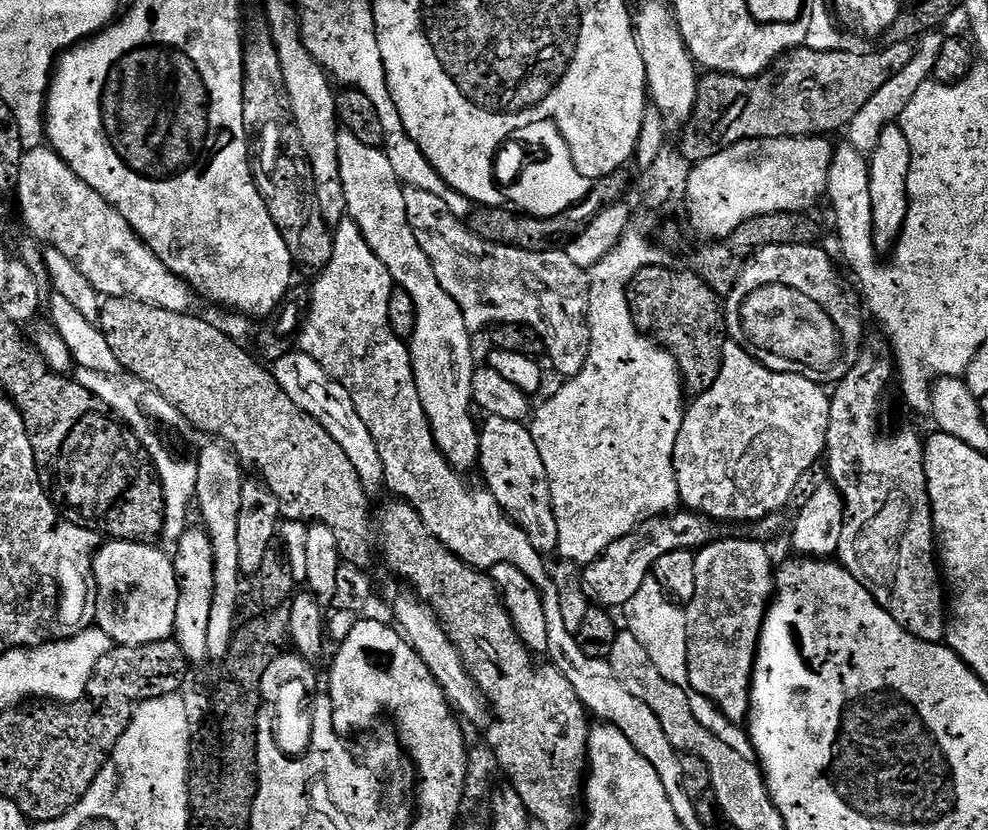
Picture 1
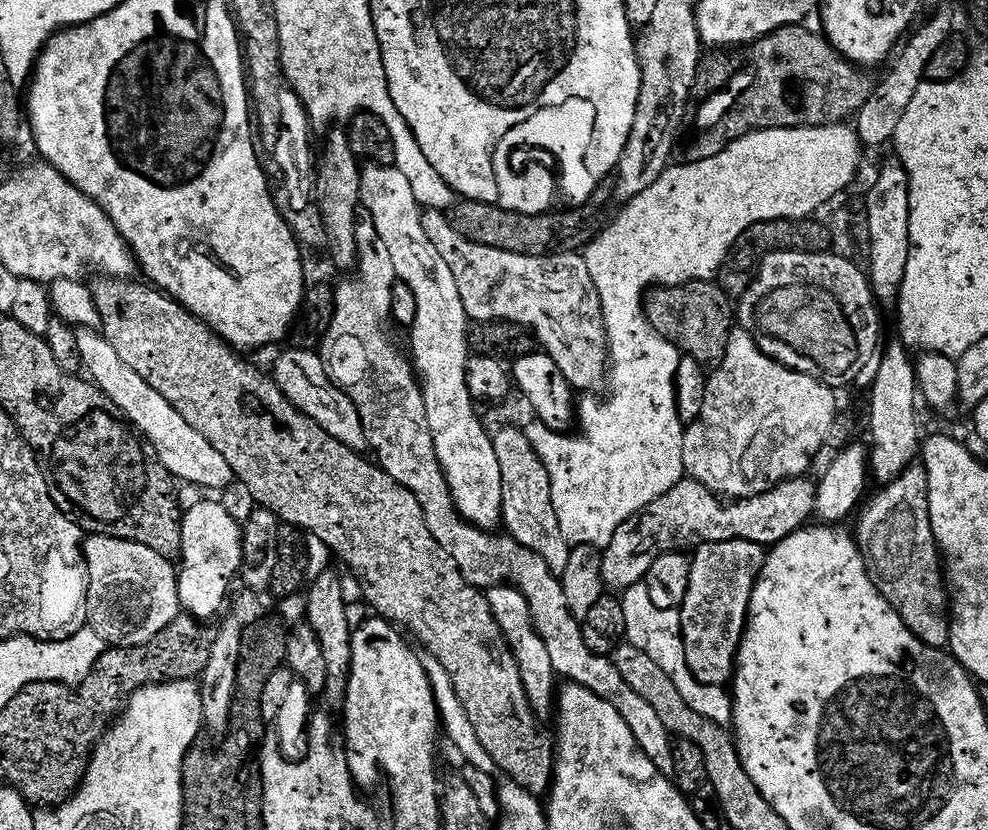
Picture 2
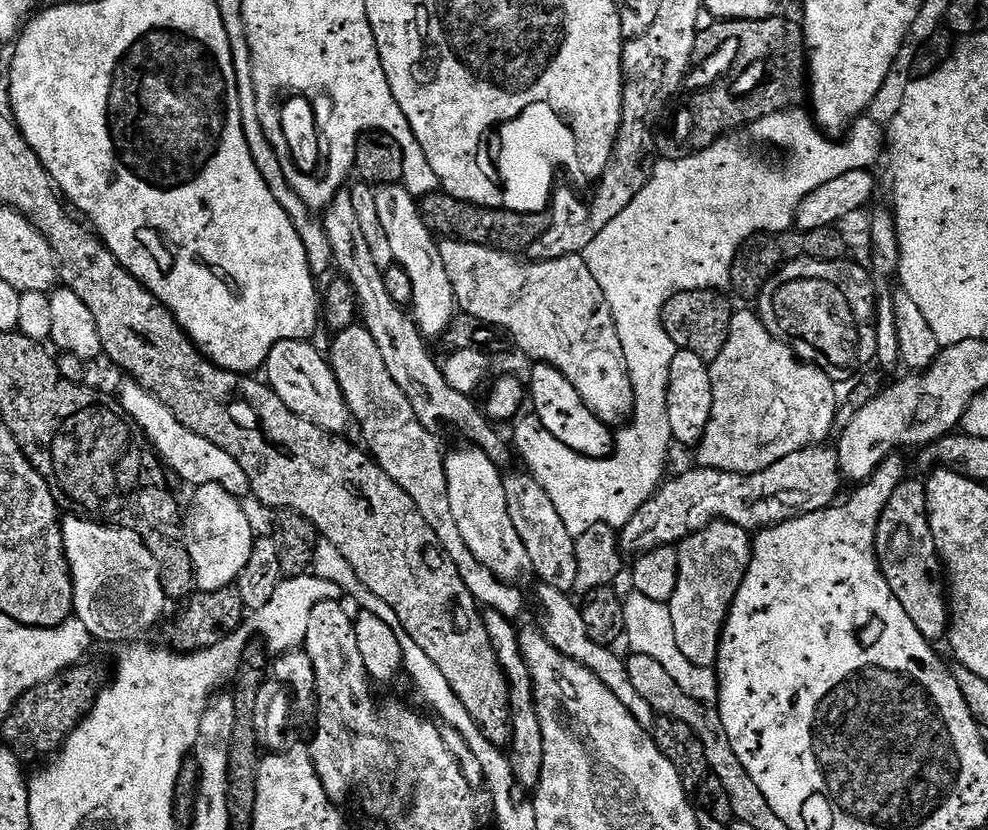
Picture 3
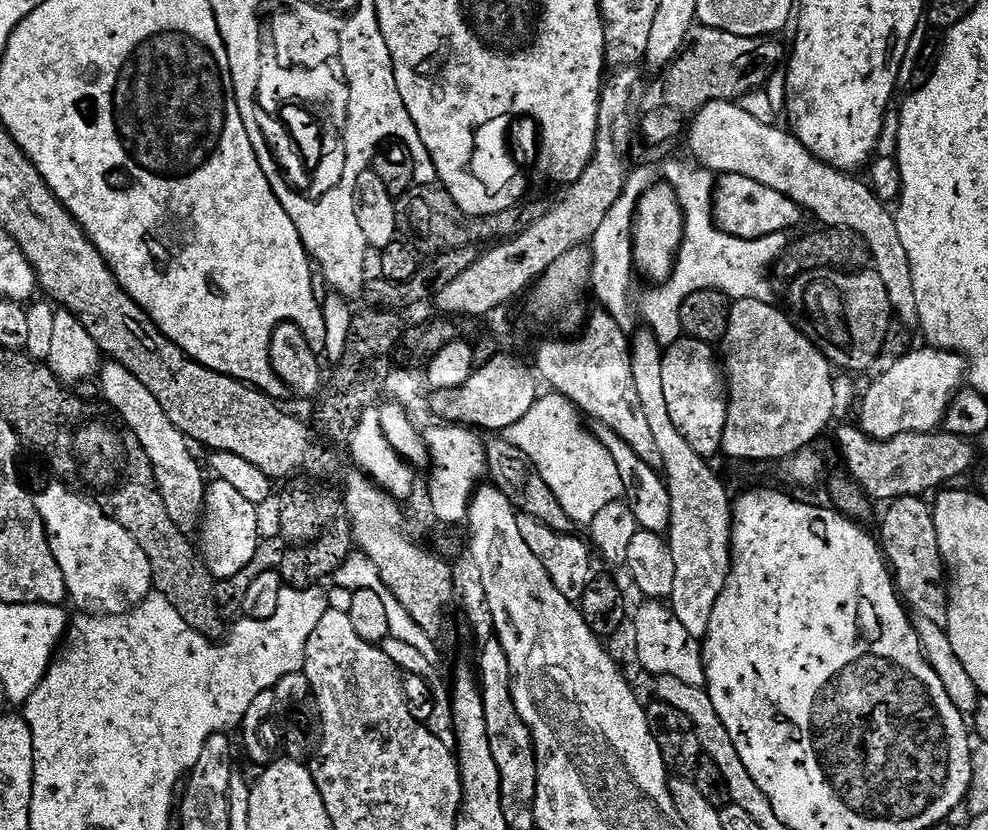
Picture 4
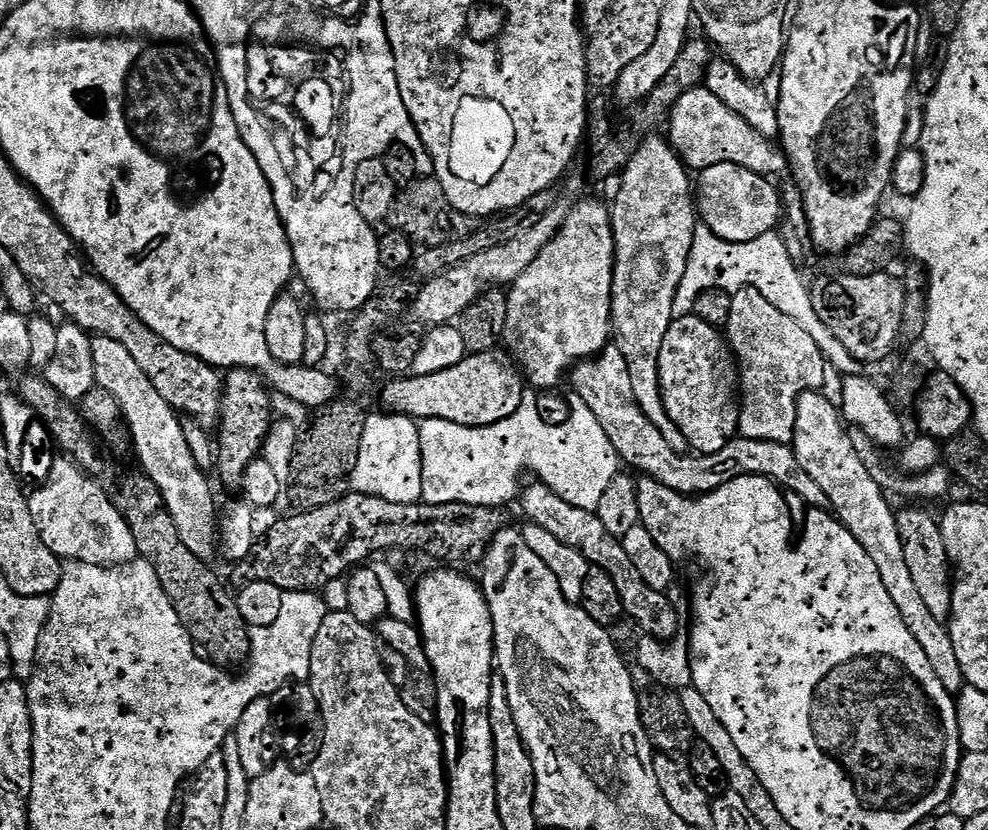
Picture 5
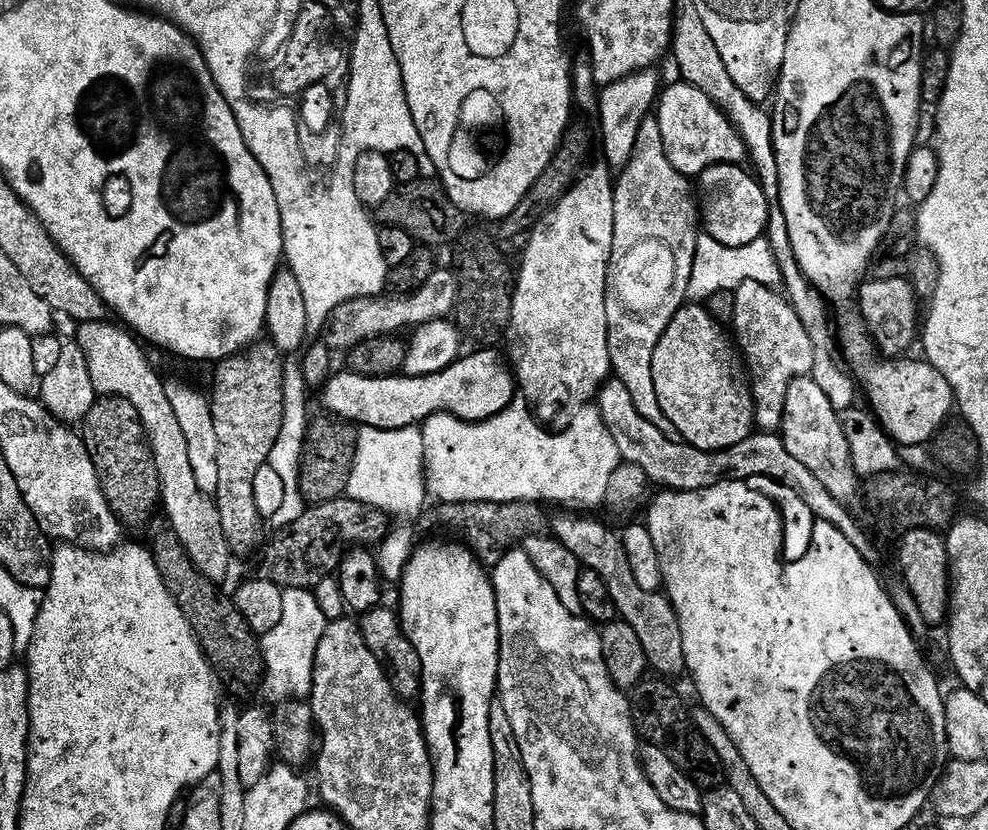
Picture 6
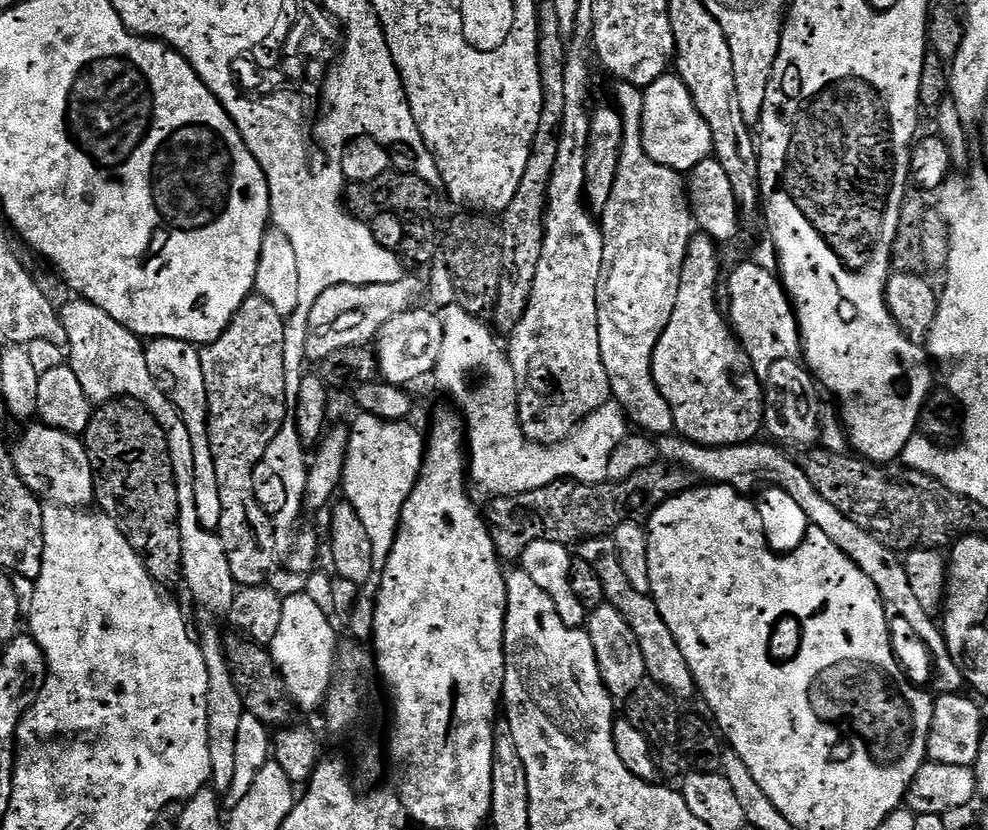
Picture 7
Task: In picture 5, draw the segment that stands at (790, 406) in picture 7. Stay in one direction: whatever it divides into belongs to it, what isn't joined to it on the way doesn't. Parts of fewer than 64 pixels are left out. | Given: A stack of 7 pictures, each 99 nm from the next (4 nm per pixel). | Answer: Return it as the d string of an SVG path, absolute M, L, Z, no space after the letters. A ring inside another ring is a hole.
M819 391L803 392L796 403L796 429L790 447L796 453L802 470L806 470L806 474L818 482L822 494L826 494L827 507L840 524L858 538L862 550L866 550L874 566L878 566L886 594L890 594L894 606L898 606L898 614L902 614L902 622L911 629L918 646L922 646L938 682L942 682L948 692L960 693L966 687L966 681L962 666L958 666L958 654L954 654L952 636L942 621L934 618L930 609L923 605L922 597L914 587L910 570L906 567L906 554L902 551L896 512L888 505L889 497L872 474L870 464L851 444L841 409L832 406Z

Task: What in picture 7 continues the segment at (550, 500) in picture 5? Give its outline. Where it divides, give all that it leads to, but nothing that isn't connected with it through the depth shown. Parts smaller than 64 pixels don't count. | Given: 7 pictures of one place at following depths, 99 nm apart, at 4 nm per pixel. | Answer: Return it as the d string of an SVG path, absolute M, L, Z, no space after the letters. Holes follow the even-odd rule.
M596 536L593 540L583 541L578 551L580 551L579 559L590 562L590 566L594 566L594 574L598 574L598 579L602 581L602 590L607 604L618 610L633 630L638 645L642 648L651 683L661 684L677 698L688 696L691 692L695 693L696 679L692 676L682 650L678 650L678 642L672 639L666 622L662 622L662 614L658 614L658 606L653 602L651 595L638 594L638 590L634 590L634 585L630 583L630 578L626 578L626 573L622 570L622 562L618 562L618 546L615 539Z

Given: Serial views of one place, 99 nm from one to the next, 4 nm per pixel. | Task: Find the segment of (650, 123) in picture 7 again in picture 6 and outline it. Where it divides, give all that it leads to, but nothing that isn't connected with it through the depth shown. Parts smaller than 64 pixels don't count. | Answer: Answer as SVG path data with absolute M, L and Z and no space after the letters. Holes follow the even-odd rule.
M685 82L677 83L667 85L659 93L656 103L663 149L674 170L689 178L697 178L715 164L739 165L745 159L746 147L735 126L702 90Z

